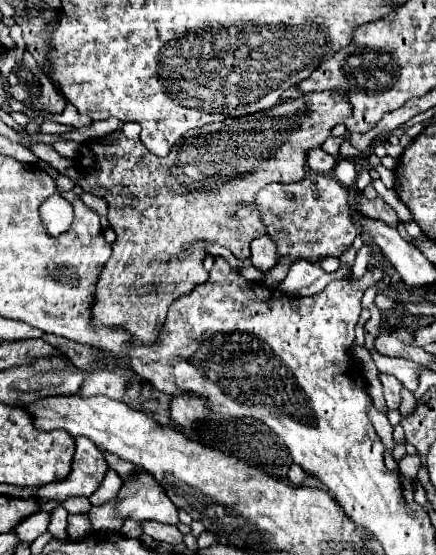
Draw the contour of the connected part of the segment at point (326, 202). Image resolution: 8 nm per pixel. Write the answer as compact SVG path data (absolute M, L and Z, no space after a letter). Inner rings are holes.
M309 171L305 179L291 185L271 183L257 193L255 207L267 227L267 235L277 245L279 259L287 255L289 263L301 259L317 263L325 257L339 257L359 235L349 211L349 191L333 175Z

